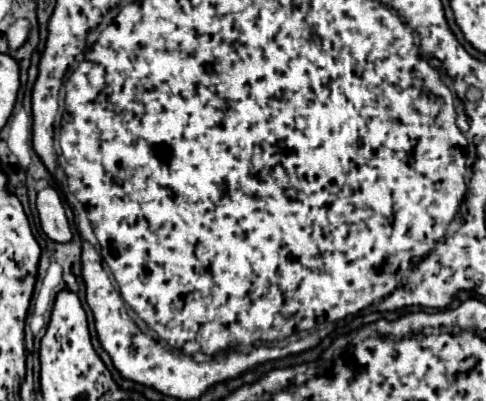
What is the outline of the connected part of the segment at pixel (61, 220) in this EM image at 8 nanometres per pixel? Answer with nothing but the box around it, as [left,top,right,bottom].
[36,188,72,244]

